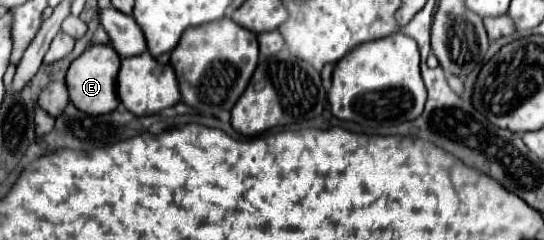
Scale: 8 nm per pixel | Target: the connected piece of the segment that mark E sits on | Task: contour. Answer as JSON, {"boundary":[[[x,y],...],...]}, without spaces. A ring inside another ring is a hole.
{"boundary":[[[91,45],[87,47],[69,67],[67,71],[67,87],[69,87],[69,99],[75,103],[75,107],[81,107],[81,111],[87,111],[89,115],[101,115],[111,113],[119,107],[119,97],[115,93],[115,81],[119,75],[121,57],[111,45]]]}

